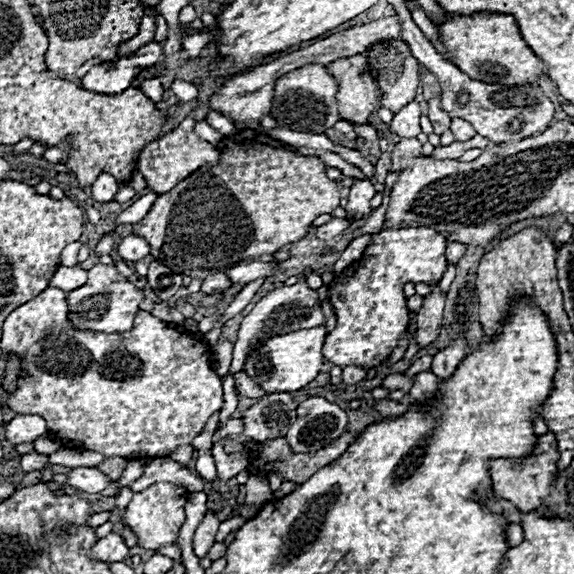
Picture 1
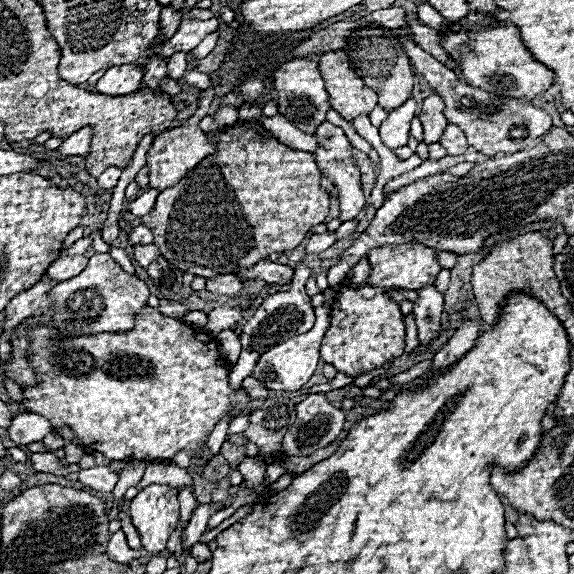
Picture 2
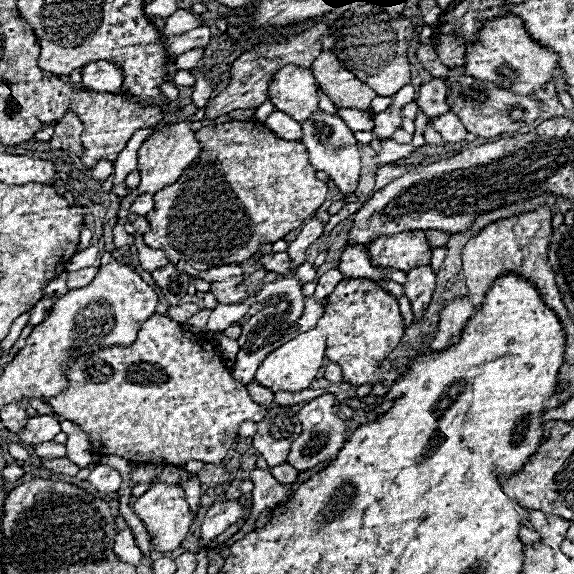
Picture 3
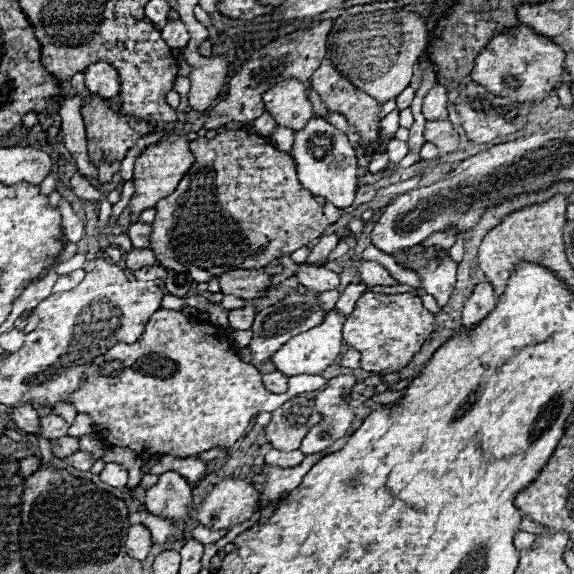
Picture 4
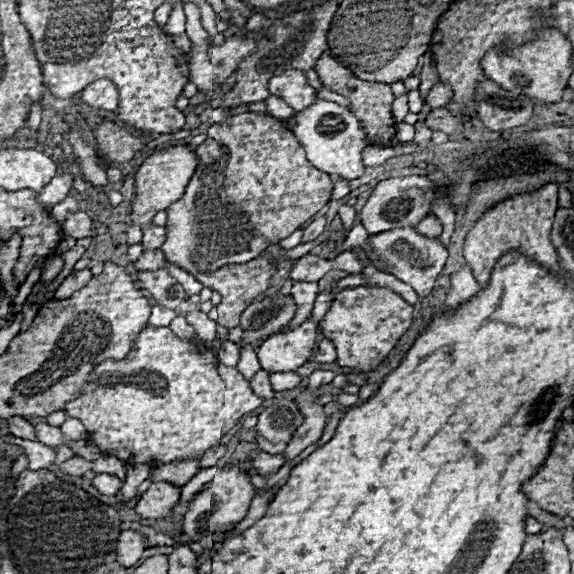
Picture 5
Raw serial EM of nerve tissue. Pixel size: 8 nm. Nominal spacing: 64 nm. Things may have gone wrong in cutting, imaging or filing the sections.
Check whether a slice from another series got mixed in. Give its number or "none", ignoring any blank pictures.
none

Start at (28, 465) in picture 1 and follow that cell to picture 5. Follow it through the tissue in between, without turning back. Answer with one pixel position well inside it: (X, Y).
(77, 466)

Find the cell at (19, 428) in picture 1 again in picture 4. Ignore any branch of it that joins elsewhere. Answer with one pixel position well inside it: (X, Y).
(53, 427)

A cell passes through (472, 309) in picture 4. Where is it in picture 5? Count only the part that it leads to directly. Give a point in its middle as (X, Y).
(464, 288)

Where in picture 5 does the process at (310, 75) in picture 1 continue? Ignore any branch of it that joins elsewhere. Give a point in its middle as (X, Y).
(292, 86)

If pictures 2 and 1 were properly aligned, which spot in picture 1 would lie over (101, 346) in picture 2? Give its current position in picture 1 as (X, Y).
(104, 350)

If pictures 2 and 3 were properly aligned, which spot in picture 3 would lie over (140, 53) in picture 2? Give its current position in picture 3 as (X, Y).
(125, 51)

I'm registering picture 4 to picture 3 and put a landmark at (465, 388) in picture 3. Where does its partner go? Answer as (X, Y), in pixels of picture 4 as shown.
(490, 384)

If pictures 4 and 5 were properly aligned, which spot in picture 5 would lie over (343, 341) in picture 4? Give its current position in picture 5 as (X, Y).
(320, 337)

